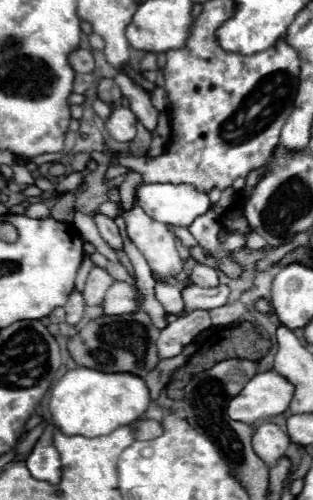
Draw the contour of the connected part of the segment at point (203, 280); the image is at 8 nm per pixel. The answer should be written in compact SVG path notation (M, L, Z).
M196 264L192 274L190 274L192 284L196 286L218 286L218 272L210 266L204 264Z

